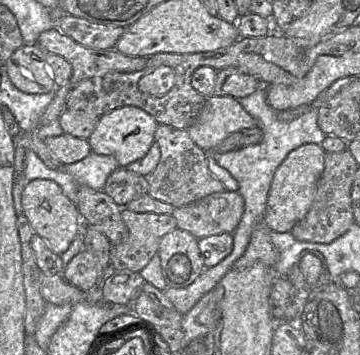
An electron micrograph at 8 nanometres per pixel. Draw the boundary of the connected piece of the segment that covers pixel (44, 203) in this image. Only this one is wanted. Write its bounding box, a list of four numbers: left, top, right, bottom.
[21,179,82,255]

